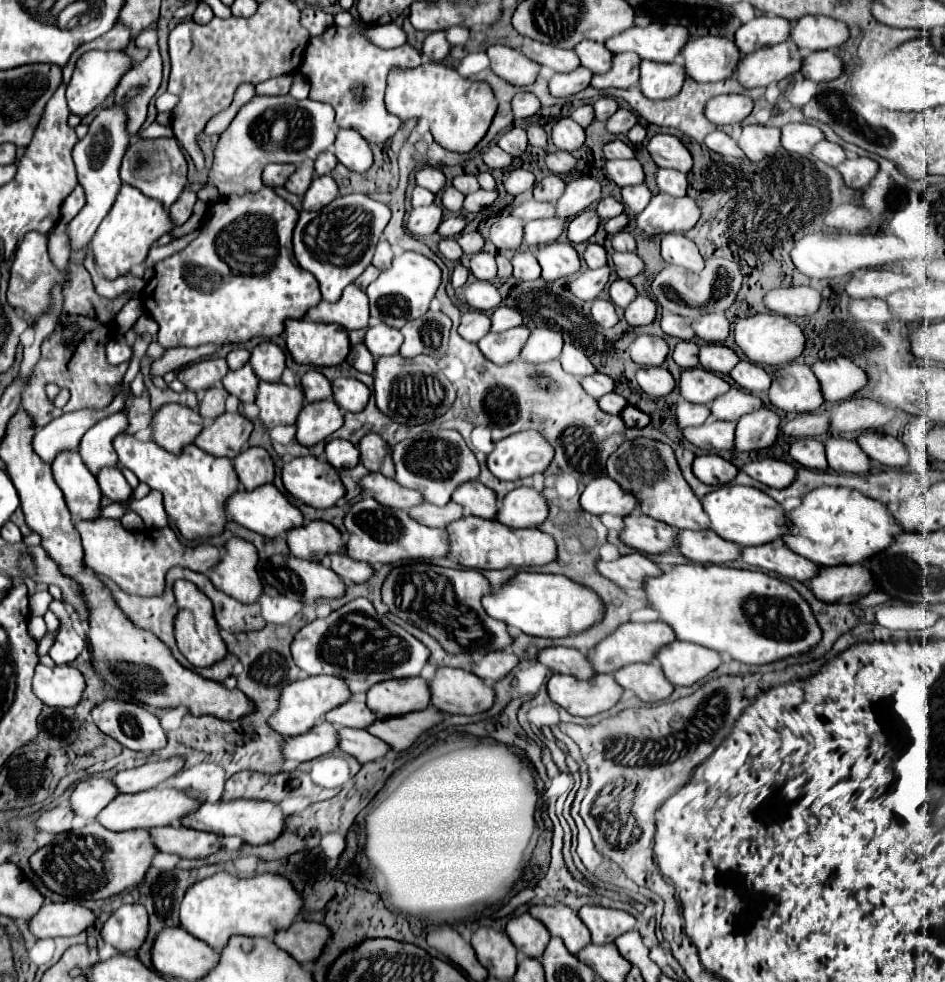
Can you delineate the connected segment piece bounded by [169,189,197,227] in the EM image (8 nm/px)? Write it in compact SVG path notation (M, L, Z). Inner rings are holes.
M185 189L185 191L181 193L181 197L171 205L169 217L171 217L171 221L173 221L175 227L183 225L183 223L189 219L189 215L191 215L191 211L193 211L193 205L195 205L195 199L197 199L195 193L193 193L191 189Z

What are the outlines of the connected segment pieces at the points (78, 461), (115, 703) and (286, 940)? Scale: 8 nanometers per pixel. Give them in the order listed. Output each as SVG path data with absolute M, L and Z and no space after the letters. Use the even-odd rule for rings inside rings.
M63 451L53 461L53 477L65 495L65 503L77 519L97 519L101 489L77 451Z
M105 699L101 703L97 703L91 711L91 719L93 723L99 727L99 731L103 731L105 735L113 737L117 743L121 743L127 749L133 751L143 751L143 753L151 753L155 749L165 747L167 739L165 739L165 731L159 725L159 719L149 713L147 709L131 703L131 701L121 701L121 699Z
M295 921L287 929L281 929L275 933L273 943L287 951L293 959L299 963L303 961L315 961L323 949L323 945L329 939L329 929L321 923L311 921Z

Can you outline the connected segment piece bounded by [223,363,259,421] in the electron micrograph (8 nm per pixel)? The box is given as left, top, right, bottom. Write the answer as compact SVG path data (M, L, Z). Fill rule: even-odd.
M249 363L237 371L229 371L223 377L223 387L241 401L242 405L245 406L243 415L252 421L257 419L259 414L259 408L255 403L257 385L259 385L259 379L253 373Z

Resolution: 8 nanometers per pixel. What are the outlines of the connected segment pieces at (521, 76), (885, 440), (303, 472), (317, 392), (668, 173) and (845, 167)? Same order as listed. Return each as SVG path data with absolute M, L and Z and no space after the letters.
M503 45L489 47L487 55L491 59L491 71L495 71L497 77L503 77L503 81L517 87L531 85L541 69L541 65L527 59L521 51Z
M865 431L855 441L867 453L869 459L875 459L883 465L903 467L909 461L909 455L907 455L903 443L881 431Z
M313 455L295 457L293 461L285 463L281 469L281 479L285 489L295 499L317 509L333 507L337 499L345 495L339 473L329 463L325 465Z
M307 371L301 377L301 389L303 389L307 401L321 401L321 399L331 397L331 383L319 371Z
M657 169L657 187L671 197L683 197L687 191L687 177L675 169Z
M851 157L845 159L837 171L843 175L843 181L847 187L851 189L861 189L865 185L869 185L869 181L875 177L879 165L869 159L869 157Z

